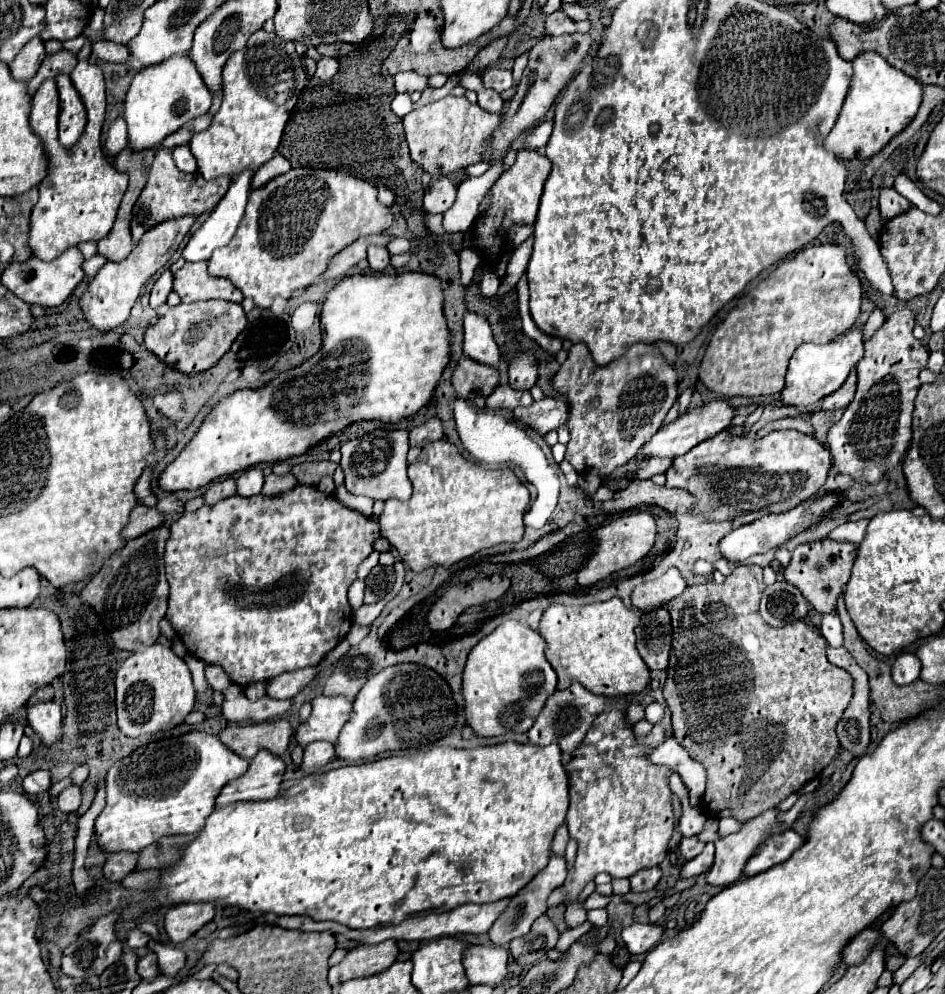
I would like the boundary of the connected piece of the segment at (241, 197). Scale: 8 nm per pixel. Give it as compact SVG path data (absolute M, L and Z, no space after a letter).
M243 170L241 174L237 174L231 182L231 188L227 190L227 194L223 196L223 200L217 204L217 208L209 214L209 218L201 224L201 228L191 236L191 240L187 242L185 250L183 250L183 258L187 262L197 262L197 260L209 260L211 258L211 252L219 246L225 246L229 244L229 240L235 236L237 232L237 226L243 218L243 212L245 212L245 206L247 206L247 198L249 198L249 192L251 192L251 180L253 180L253 170Z

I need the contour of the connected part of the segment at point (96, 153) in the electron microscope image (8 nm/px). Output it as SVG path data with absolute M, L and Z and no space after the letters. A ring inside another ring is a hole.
M89 60L77 62L71 82L87 108L87 128L75 148L63 148L57 138L57 86L47 80L33 96L29 124L39 136L49 162L47 176L39 184L39 202L31 212L29 240L35 258L53 260L63 250L81 242L97 242L113 228L119 202L127 190L127 176L117 172L101 152L101 128L105 120L105 84L101 68Z

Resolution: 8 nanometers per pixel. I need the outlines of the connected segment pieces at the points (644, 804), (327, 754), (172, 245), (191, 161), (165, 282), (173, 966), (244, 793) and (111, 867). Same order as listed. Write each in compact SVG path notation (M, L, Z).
M617 708L599 714L593 722L593 728L587 732L579 748L573 752L573 760L565 766L569 774L569 796L571 804L567 810L567 826L571 838L577 840L577 856L575 866L568 871L565 884L563 904L571 904L579 898L581 890L587 882L595 878L599 872L607 872L613 878L629 878L641 868L657 866L667 856L667 842L673 832L673 810L669 804L671 790L667 786L667 766L655 766L647 760L647 748L659 744L665 738L663 728L657 724L647 736L635 738L631 728L625 724L625 714Z
M313 742L305 748L301 770L305 774L317 772L319 768L323 768L333 758L335 758L335 744L333 742Z
M177 218L177 220L161 222L159 226L155 226L155 230L147 232L147 236L143 236L137 242L133 252L123 262L117 262L117 264L107 262L97 272L97 276L89 282L83 296L79 298L79 308L85 316L85 320L99 330L111 330L111 328L121 326L129 318L129 312L139 298L143 282L167 264L167 260L173 256L173 252L177 250L177 246L185 238L185 234L189 232L193 222L195 222L195 218Z
M187 144L173 148L171 154L173 154L173 160L175 160L175 164L177 164L179 170L183 170L183 172L195 172L197 170L195 158L193 158L193 154L191 154L191 150L189 150Z
M163 270L161 276L157 278L157 282L153 284L153 290L151 290L151 306L157 308L161 304L165 304L169 292L173 290L173 274L171 270Z
M154 939L149 941L148 947L153 949L159 960L159 972L165 976L173 976L177 974L183 966L185 966L185 952L173 946L165 946Z
M259 750L255 758L251 758L249 770L221 790L221 794L217 796L217 808L233 804L237 800L247 802L275 798L281 788L283 774L285 762L269 750Z
M115 852L115 854L107 854L105 866L103 866L103 876L107 880L119 882L133 868L135 868L135 852Z

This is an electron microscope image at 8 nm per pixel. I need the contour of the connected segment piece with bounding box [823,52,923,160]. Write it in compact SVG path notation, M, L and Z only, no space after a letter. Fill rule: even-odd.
M861 52L855 60L851 60L851 64L851 86L847 90L841 114L833 130L827 134L823 146L843 160L865 160L875 156L897 132L909 124L909 120L917 114L923 90L915 78L893 68L877 52Z

